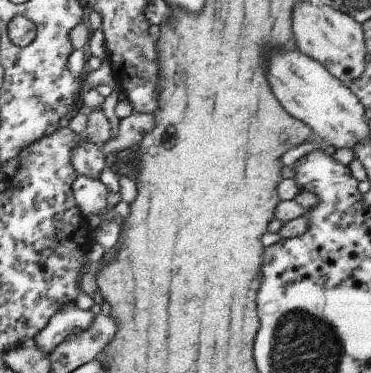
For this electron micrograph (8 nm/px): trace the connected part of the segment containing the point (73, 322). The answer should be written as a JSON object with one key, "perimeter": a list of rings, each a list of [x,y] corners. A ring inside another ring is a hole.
{"perimeter":[[[67,304],[47,321],[47,324],[30,342],[39,350],[49,354],[76,329],[79,331],[87,330],[93,319],[94,314],[91,311],[82,311],[76,306]]]}

